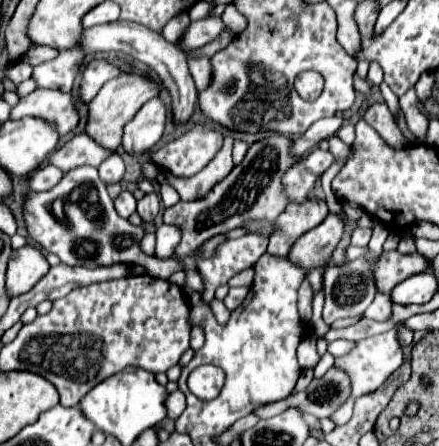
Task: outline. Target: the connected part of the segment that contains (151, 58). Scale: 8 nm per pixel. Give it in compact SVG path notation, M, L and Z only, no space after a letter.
M110 22L104 26L96 26L96 28L88 28L84 30L84 36L80 40L80 48L88 54L92 52L122 52L132 56L134 60L142 62L144 66L152 68L154 72L158 72L158 76L162 78L164 86L170 90L172 96L172 108L174 108L174 116L180 122L186 122L194 110L196 104L196 86L192 80L192 74L188 70L188 62L186 62L186 54L184 50L180 50L176 44L166 42L160 34L140 26L140 24L132 24L132 22Z

